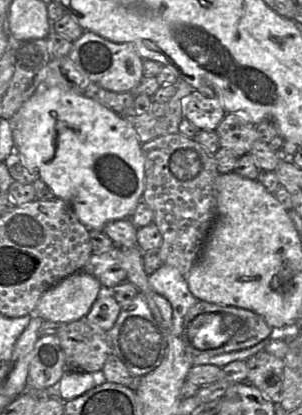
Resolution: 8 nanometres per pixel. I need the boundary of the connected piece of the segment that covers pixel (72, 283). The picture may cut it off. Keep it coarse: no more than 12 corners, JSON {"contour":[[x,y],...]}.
{"contour":[[81,270],[46,290],[34,314],[68,324],[84,318],[101,284]]}

